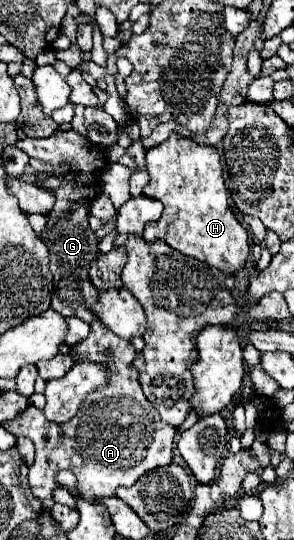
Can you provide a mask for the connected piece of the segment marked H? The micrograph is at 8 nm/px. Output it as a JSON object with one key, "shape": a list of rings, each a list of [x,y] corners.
{"shape":[[[172,133],[164,143],[146,151],[146,169],[150,183],[144,187],[144,195],[162,201],[164,213],[156,225],[144,229],[144,241],[154,243],[160,239],[182,255],[220,269],[224,275],[240,271],[246,265],[252,243],[248,231],[230,211],[218,151]]]}

